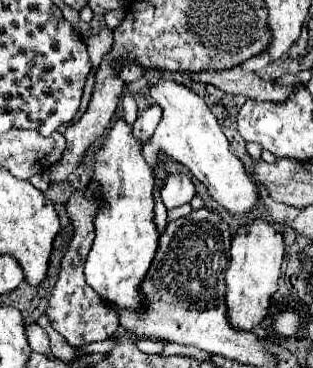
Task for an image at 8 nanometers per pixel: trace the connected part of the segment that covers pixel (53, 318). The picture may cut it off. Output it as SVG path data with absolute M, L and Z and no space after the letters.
M75 191L69 201L65 203L67 215L71 219L73 225L73 237L71 243L61 259L61 271L59 271L59 279L53 287L49 305L47 305L47 317L51 321L51 327L65 337L65 341L71 347L83 347L87 343L93 341L105 341L109 337L113 337L113 333L119 329L119 315L115 313L113 307L109 307L99 293L95 293L83 277L83 261L91 249L91 241L95 237L95 229L93 229L93 215L99 209L99 205L103 205L101 197L95 197L93 191Z

